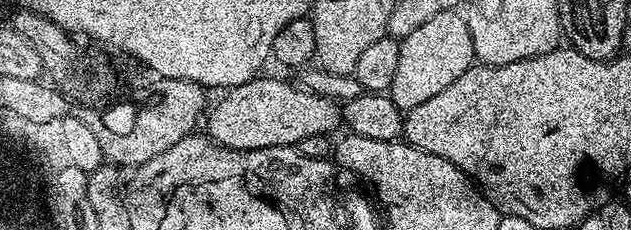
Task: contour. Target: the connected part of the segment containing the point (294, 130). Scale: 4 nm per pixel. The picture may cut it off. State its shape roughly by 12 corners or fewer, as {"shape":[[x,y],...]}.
{"shape":[[259,76],[231,86],[205,133],[233,150],[333,135],[340,106]]}

